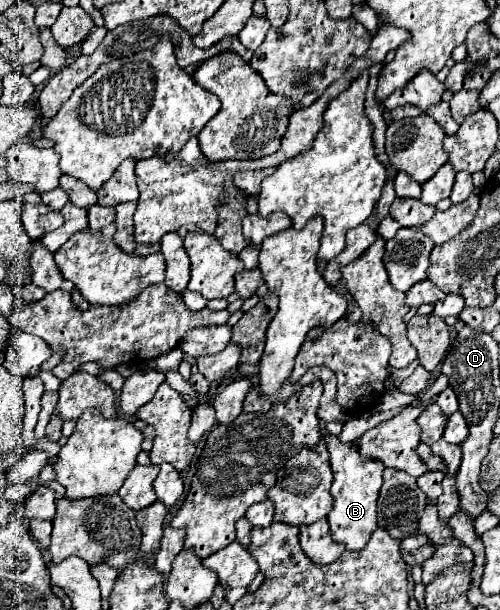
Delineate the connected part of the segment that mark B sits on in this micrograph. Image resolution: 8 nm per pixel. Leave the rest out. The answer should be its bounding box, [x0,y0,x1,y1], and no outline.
[320,427,384,551]

